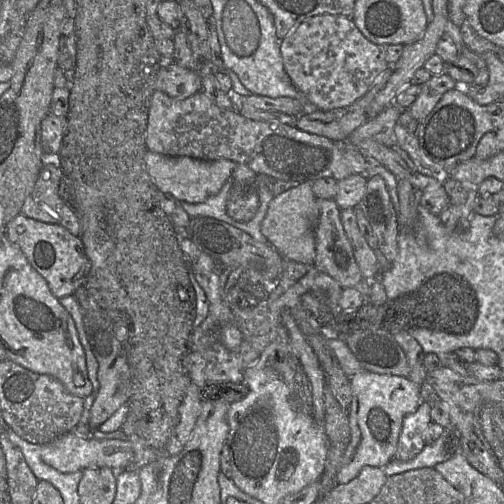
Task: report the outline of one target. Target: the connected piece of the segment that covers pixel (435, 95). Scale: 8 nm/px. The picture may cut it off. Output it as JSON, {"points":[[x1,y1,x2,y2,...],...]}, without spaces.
{"points":[[445,72,440,75,432,75,427,82,421,85,421,91,408,111,421,122,430,114,447,91,458,86,462,87]]}

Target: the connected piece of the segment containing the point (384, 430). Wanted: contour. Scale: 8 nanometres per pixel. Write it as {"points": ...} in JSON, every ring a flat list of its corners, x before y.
{"points":[[363,369,350,377,352,401,348,406,350,441,346,446,337,483,347,483,366,465,383,467,394,458,404,418,422,401,419,386,408,377]]}

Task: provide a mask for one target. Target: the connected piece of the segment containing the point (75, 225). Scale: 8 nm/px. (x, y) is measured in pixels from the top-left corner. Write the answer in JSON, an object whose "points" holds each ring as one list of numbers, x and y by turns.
{"points":[[47,158,21,213,29,218,58,224,71,234,80,235,80,220,75,210,60,195,61,170,55,158]]}

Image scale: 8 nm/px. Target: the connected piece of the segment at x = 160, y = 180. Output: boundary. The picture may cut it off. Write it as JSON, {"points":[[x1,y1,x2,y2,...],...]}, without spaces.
{"points":[[149,150,145,154,145,163,159,191,178,202,188,203,202,203,216,195,237,167,237,163,228,159,207,161,186,156,166,156]]}

